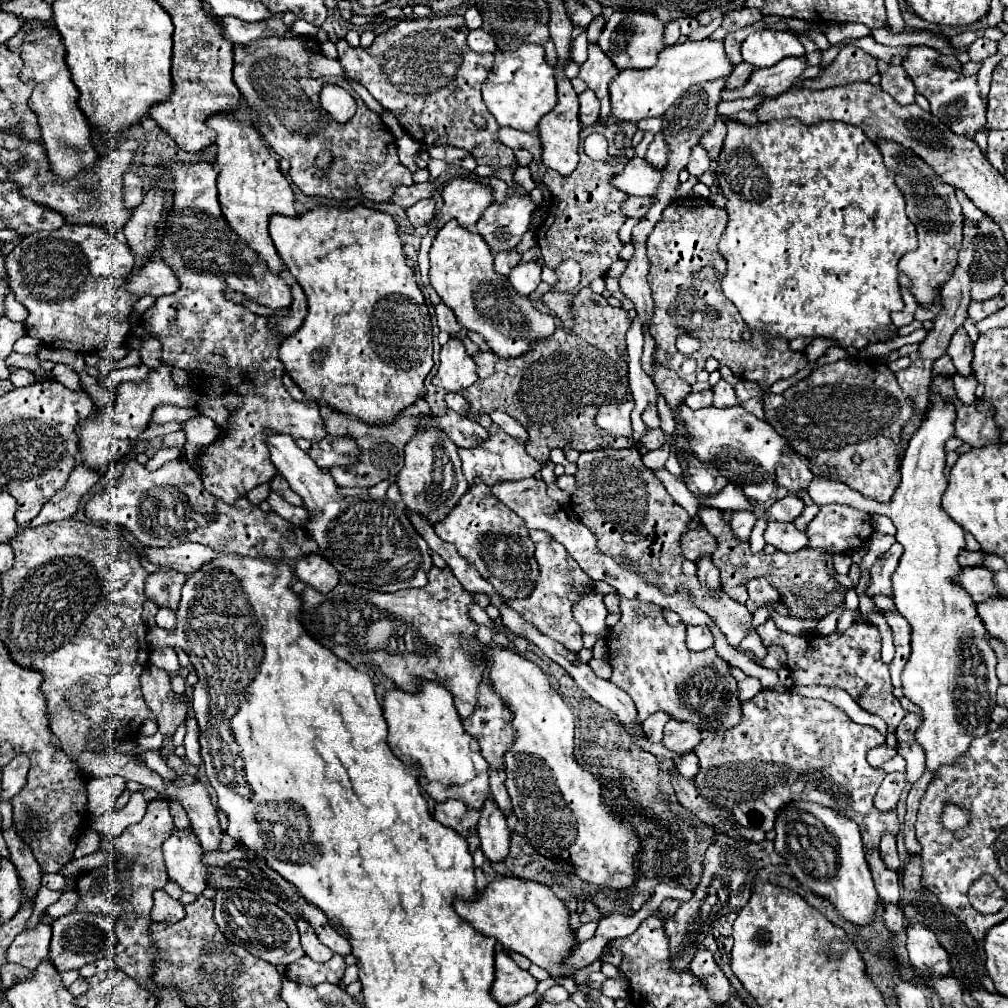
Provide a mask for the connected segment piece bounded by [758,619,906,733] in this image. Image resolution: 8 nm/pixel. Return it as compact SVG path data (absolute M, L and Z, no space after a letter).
M768 619L764 625L758 627L758 635L762 637L764 647L778 645L786 651L788 661L786 669L790 671L794 685L828 685L828 687L840 687L844 689L864 711L878 715L886 721L888 731L894 733L900 721L904 719L906 711L900 707L900 701L892 693L892 683L890 683L890 673L888 665L880 661L880 633L874 625L870 623L854 623L844 635L828 635L828 637L818 637L818 635L788 635L778 631L772 619Z

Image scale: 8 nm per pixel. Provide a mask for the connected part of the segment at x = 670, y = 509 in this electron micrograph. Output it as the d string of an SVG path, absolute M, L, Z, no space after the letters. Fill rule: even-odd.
M600 449L580 453L576 481L578 491L570 499L572 511L598 537L600 551L612 555L612 559L616 561L626 559L634 563L638 567L636 573L648 573L656 569L662 575L658 577L656 587L660 587L660 591L664 591L666 595L672 595L672 591L688 589L692 595L692 603L696 603L696 607L700 607L714 619L714 623L726 635L728 643L736 649L750 629L752 613L748 613L746 605L730 599L724 591L722 595L710 595L702 589L696 575L696 563L686 561L680 555L680 537L686 533L686 523L690 521L690 515L672 501L672 497L666 493L654 473L644 467L640 451ZM626 531L642 533L648 539L640 543L624 543L622 533Z

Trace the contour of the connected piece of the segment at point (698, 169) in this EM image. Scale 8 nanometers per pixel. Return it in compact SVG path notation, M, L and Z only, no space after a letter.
M702 145L692 147L692 155L690 155L690 161L688 161L688 165L686 165L688 173L694 175L694 177L700 177L700 175L708 169L708 165L710 165L710 159L708 159L706 149L704 149Z

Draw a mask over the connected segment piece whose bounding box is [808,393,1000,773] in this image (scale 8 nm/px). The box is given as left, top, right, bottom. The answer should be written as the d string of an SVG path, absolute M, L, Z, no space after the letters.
M930 393L932 409L926 411L922 425L912 435L906 455L902 459L902 481L896 489L892 501L888 503L876 503L870 497L860 497L856 491L846 487L840 481L828 481L824 477L814 477L812 485L808 485L808 495L816 505L826 503L842 503L848 507L854 507L858 511L866 511L872 515L882 513L888 515L896 527L896 541L904 547L904 553L900 557L900 565L892 575L892 589L894 589L894 603L898 613L912 625L912 653L902 673L902 689L904 697L908 697L912 703L916 703L922 709L922 725L916 731L916 741L922 745L926 753L926 765L932 773L938 771L942 765L952 765L960 755L964 755L972 743L974 737L982 737L988 731L990 713L996 707L996 689L998 689L998 677L996 677L996 655L986 641L986 627L976 613L976 603L972 597L968 597L968 591L962 591L956 577L960 575L960 563L956 561L958 553L966 547L964 541L964 529L948 517L948 513L942 509L942 495L946 491L946 475L944 475L944 443L954 435L954 405L946 403L940 395Z

